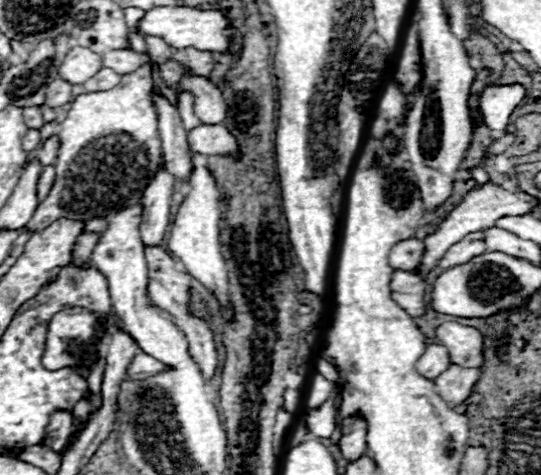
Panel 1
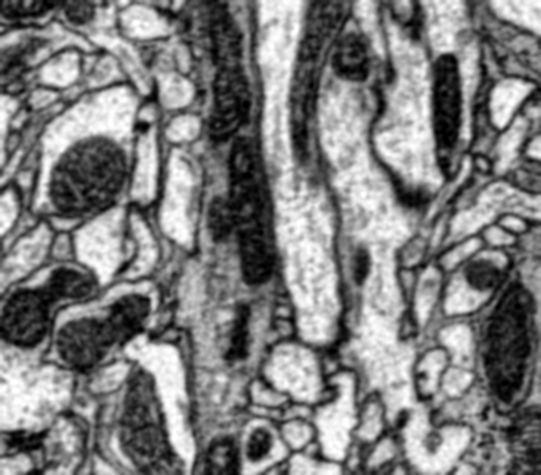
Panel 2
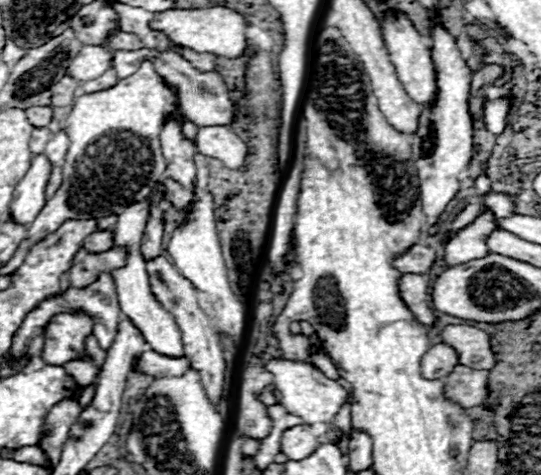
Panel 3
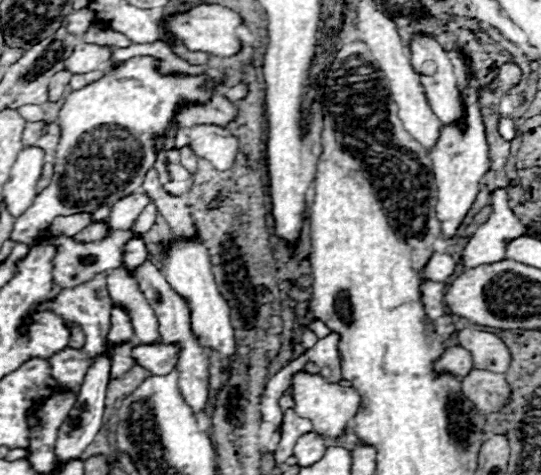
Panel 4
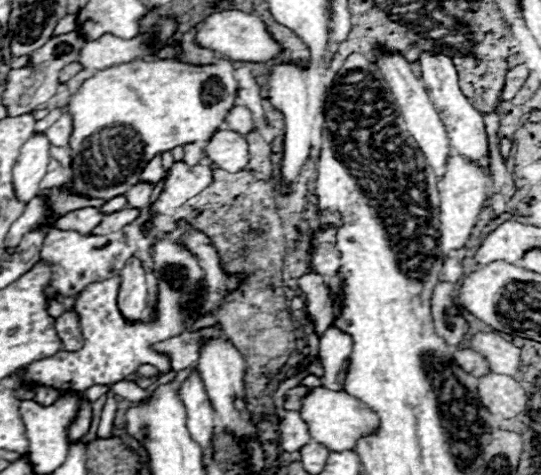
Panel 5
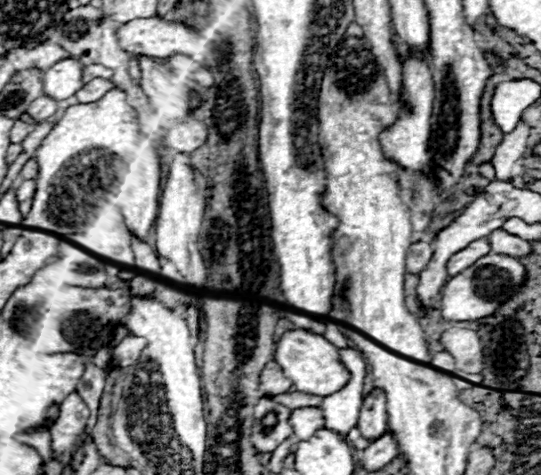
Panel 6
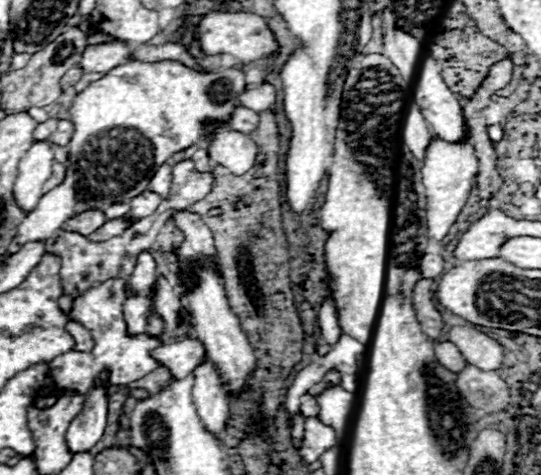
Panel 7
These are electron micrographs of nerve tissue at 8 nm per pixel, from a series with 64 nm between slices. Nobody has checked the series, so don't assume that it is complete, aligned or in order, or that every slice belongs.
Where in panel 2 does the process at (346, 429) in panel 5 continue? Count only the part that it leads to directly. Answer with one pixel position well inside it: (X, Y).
(293, 369)

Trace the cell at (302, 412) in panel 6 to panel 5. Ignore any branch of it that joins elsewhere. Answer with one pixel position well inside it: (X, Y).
(314, 456)

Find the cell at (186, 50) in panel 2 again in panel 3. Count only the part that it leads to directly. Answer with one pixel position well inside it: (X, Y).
(204, 63)

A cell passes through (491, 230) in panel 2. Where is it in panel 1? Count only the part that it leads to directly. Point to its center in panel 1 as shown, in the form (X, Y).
(495, 239)

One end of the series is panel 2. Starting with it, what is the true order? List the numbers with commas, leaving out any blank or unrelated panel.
2, 6, 1, 3, 4, 7, 5

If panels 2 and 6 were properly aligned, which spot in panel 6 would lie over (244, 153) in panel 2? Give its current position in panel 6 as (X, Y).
(244, 155)

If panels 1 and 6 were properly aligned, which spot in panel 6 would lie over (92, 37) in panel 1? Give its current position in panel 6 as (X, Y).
(81, 49)

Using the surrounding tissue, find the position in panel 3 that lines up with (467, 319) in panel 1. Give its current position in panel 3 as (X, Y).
(465, 318)

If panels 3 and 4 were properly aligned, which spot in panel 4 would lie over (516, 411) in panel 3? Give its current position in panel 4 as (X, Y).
(523, 413)

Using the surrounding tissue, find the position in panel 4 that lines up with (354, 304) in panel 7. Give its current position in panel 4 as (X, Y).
(342, 301)

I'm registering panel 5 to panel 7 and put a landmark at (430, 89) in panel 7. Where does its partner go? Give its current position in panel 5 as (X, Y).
(448, 94)

